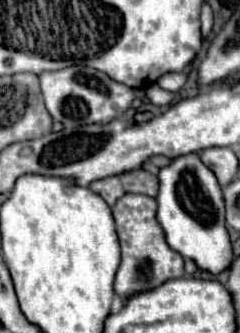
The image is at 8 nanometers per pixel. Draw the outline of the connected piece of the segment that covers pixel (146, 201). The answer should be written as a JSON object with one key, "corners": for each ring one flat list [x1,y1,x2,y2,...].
{"corners":[[129,193,113,205,113,217,121,243,121,265,115,275,115,291,123,301,133,293,149,291,153,287,159,287,167,279,177,279,183,275,183,257,167,245,155,213,157,203,147,195]]}

